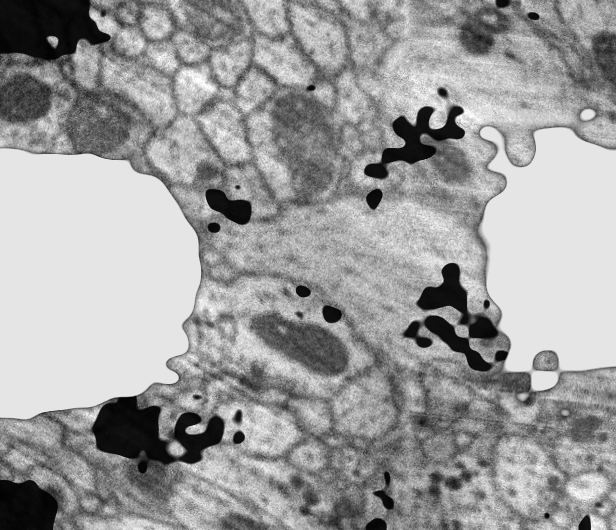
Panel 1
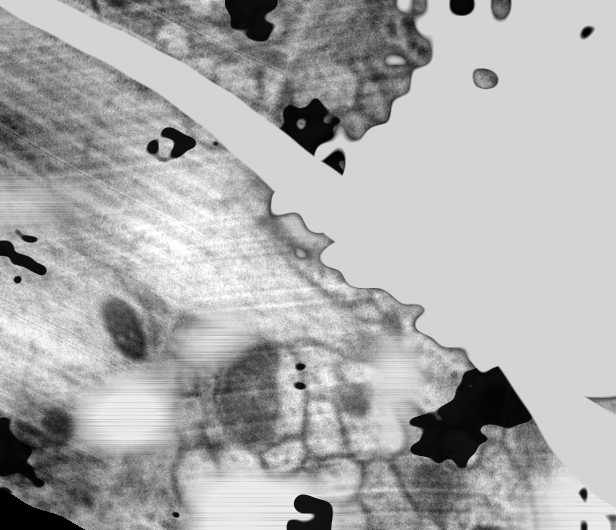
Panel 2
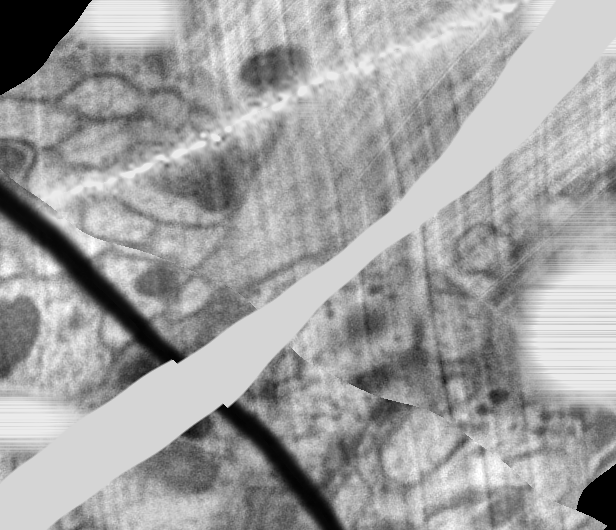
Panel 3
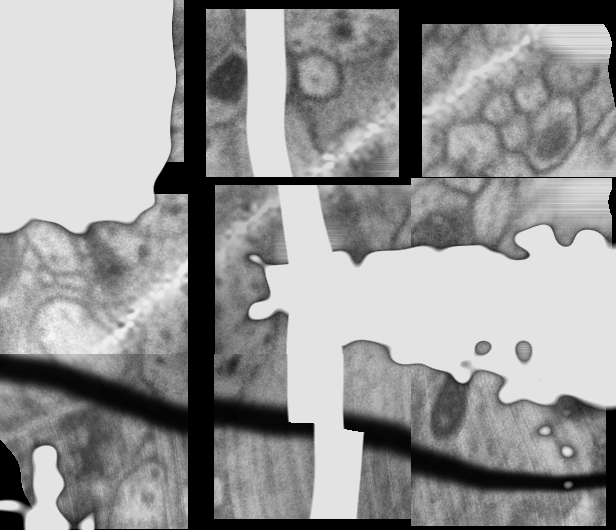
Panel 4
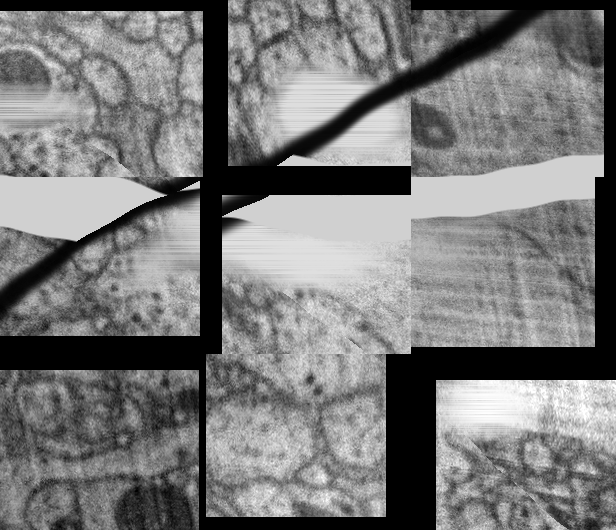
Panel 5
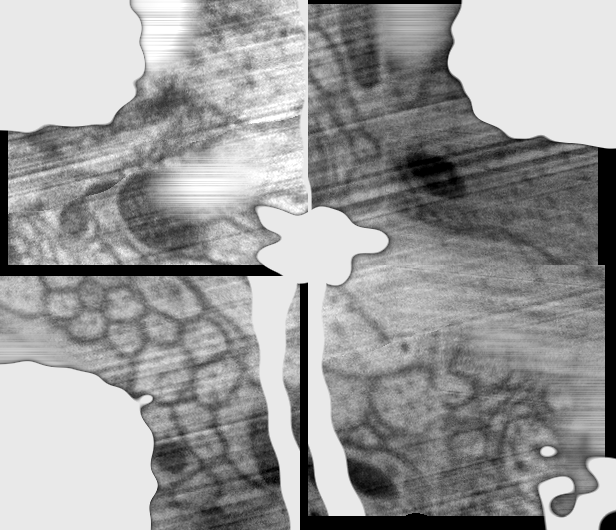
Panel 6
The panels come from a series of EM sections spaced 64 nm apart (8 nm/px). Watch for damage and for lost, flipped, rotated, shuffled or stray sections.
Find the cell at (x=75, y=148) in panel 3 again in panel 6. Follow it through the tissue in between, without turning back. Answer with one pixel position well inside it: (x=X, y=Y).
(x=295, y=364)

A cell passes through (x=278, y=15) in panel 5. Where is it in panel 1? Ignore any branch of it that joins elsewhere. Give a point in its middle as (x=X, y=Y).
(x=229, y=63)

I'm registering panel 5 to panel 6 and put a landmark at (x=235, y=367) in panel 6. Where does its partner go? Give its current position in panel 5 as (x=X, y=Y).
(x=298, y=51)

